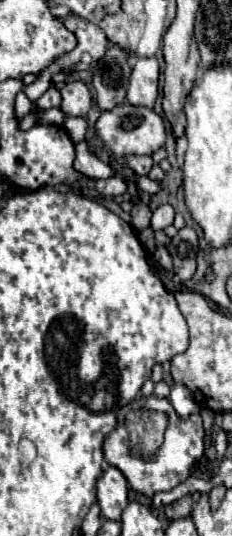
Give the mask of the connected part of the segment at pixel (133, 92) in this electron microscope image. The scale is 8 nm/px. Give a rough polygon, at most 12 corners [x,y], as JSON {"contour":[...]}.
{"contour":[[140,57],[130,75],[130,105],[154,107],[158,61]]}

